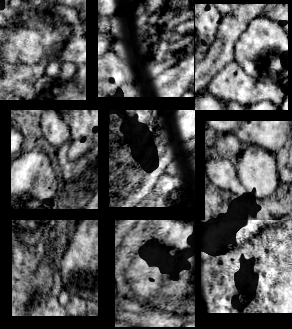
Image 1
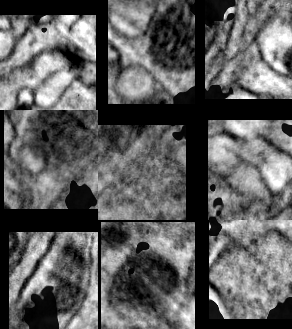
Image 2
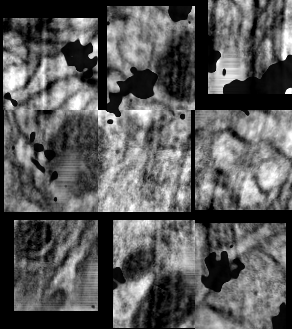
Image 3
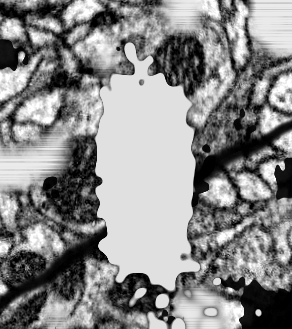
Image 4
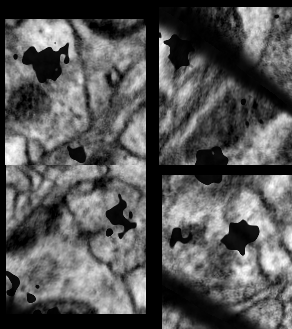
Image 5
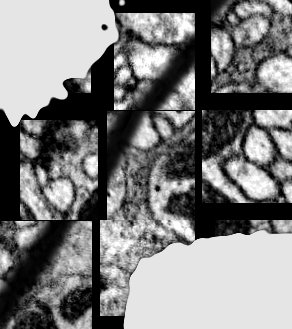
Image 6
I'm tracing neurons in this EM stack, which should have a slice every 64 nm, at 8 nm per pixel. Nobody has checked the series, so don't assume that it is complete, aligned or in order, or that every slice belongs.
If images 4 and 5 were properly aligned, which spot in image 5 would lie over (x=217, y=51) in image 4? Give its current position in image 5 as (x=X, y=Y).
(x=71, y=89)

